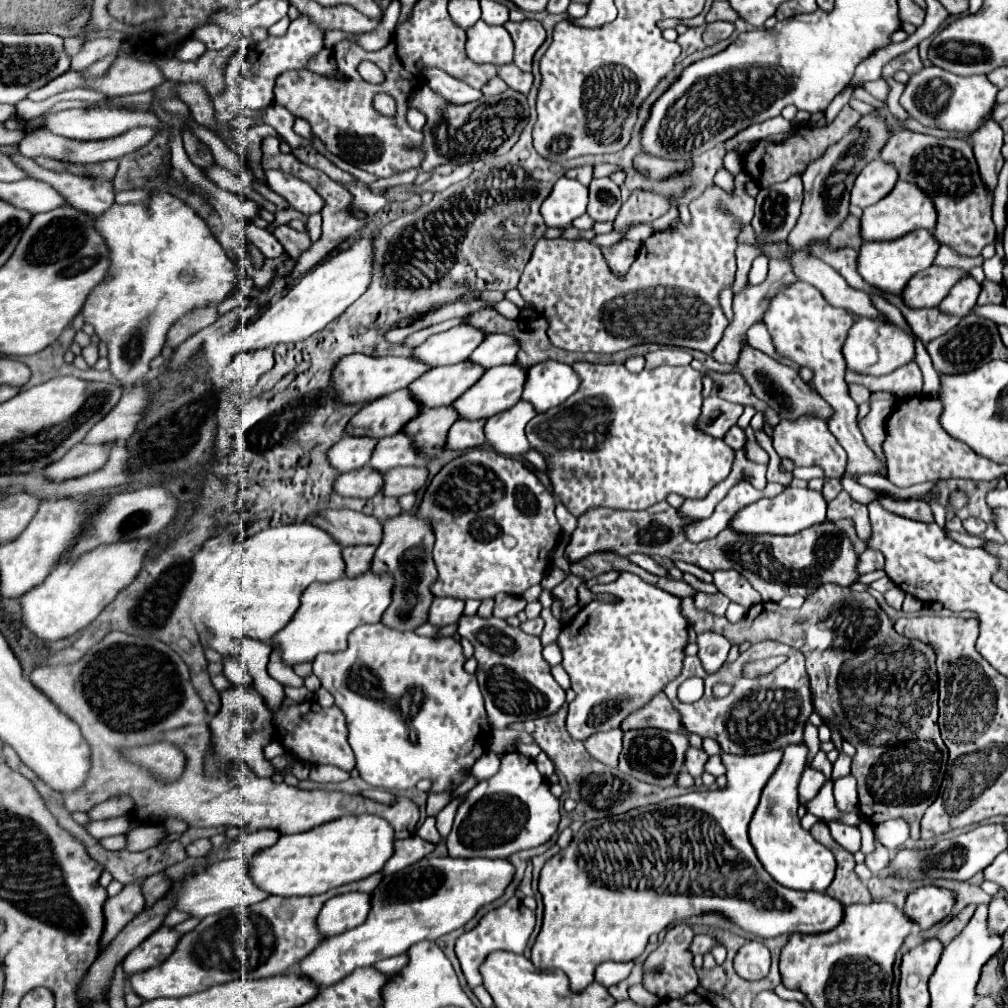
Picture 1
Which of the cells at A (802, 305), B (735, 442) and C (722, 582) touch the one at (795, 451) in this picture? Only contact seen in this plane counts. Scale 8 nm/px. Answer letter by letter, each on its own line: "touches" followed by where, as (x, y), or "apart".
A: touches (841, 446)
B: apart
C: apart

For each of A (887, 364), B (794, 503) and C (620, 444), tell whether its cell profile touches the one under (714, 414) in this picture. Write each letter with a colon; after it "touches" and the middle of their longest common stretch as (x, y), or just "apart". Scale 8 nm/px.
A: apart
B: apart
C: touches (700, 427)

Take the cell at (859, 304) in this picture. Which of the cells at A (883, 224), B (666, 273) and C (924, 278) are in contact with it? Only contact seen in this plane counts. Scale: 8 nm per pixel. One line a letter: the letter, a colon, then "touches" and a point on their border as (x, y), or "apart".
A: apart
B: touches (739, 231)
C: apart

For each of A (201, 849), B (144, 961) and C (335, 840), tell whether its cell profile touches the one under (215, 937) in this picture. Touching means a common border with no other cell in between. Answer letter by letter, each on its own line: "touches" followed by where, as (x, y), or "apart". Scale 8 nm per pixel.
A: apart
B: touches (160, 963)
C: touches (327, 890)

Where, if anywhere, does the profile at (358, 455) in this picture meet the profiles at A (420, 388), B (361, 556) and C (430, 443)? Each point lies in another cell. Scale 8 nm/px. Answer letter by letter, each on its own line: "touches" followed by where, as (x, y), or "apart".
A: apart
B: apart
C: apart

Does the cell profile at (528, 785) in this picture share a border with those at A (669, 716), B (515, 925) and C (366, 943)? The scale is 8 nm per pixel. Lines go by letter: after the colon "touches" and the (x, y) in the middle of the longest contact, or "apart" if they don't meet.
A: apart
B: apart
C: touches (476, 857)

